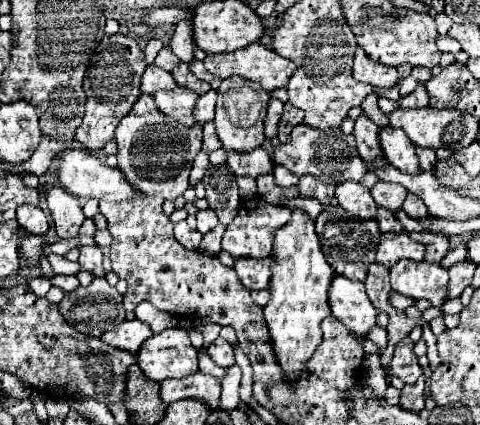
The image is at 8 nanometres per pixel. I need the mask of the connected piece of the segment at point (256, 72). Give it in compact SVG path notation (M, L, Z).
M255 42L255 44L249 44L245 48L239 48L235 52L219 52L219 54L207 54L205 60L203 60L205 68L215 74L217 78L229 78L233 74L237 76L243 76L247 80L253 80L257 84L261 84L261 88L265 88L267 92L273 92L277 88L285 88L289 78L293 76L295 72L295 64L283 56L279 56L277 52L273 52L271 48L265 48L263 44Z

